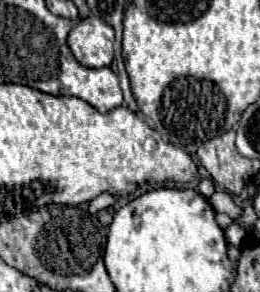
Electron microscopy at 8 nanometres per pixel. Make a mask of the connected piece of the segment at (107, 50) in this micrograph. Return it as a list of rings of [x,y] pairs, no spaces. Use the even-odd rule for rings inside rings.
[[[88,16],[72,28],[68,46],[82,66],[110,66],[114,60],[114,28],[98,16]]]

